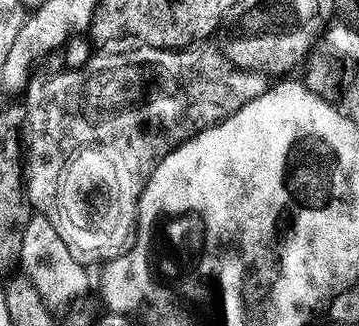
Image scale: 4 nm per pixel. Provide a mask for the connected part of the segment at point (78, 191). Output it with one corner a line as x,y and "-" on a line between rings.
201,41
192,47
179,47
176,49
170,49
168,47
146,47
144,45
134,46
134,51
101,51
98,53
90,54
86,63
79,68
60,69
54,75
37,75
34,74
29,80
29,86
25,88
23,92
23,106
25,109
25,125
23,128
23,143
27,148
27,162
23,167
23,174
25,177
25,194
29,200
29,206
34,212
43,217
47,217
47,221
51,221
51,225
55,228
55,233
59,233
59,237
63,237
63,245
67,245
67,249
71,249
71,257
75,257
75,261
84,263
86,265
92,265
92,263
98,263
98,265
104,265
109,262
110,259
117,259
120,255
124,255
129,250
130,242
137,230
137,206
139,205
139,197
143,193
143,189
147,185
147,181
151,177
151,173
155,173
155,169
159,165
159,161
163,161
163,157
167,157
167,153
171,153
179,145
183,145
191,137
195,137
203,129
207,129
211,125
215,125
220,119
226,119
231,113
235,113
239,109
243,109
243,105
247,105
247,101
255,101
255,97
259,97
263,94
268,87
271,86
270,76
264,71
246,71
243,67
236,67
227,56
220,46
214,45
212,42

